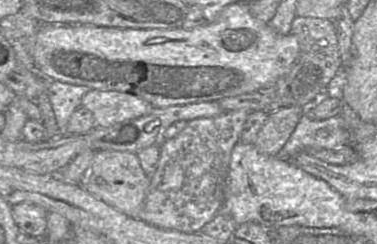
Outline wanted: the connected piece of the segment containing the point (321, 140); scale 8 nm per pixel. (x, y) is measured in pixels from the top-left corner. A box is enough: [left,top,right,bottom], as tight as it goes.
[276,115,352,160]

